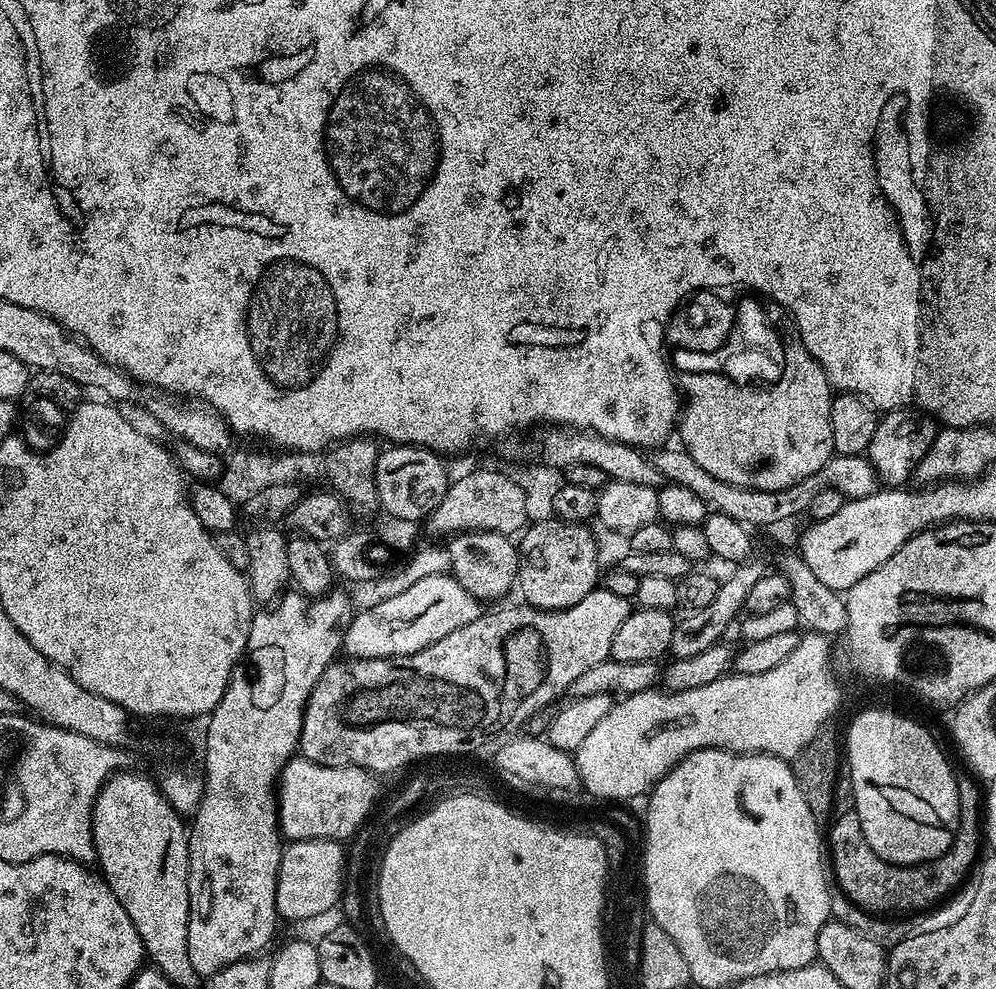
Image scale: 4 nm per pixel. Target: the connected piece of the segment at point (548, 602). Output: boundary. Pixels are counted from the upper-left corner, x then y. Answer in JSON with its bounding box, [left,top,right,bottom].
[518,519,601,612]

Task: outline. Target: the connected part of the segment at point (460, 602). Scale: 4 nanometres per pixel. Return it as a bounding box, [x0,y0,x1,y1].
[343,574,482,660]

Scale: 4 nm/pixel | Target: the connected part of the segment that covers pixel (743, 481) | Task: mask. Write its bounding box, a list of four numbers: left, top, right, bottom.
[678,340,834,490]

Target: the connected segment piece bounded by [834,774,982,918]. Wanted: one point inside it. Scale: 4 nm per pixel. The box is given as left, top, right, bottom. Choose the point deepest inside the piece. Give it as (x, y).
(929, 884)

